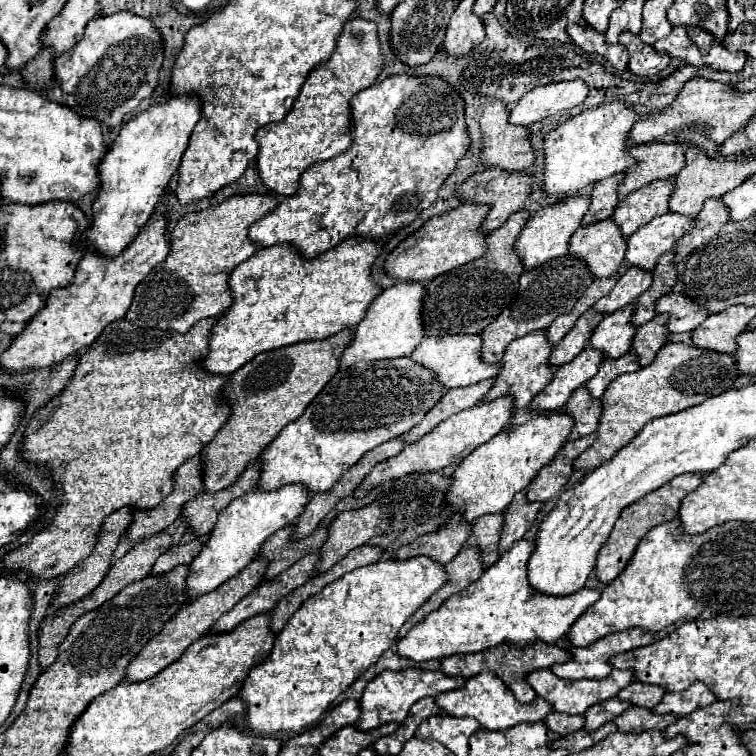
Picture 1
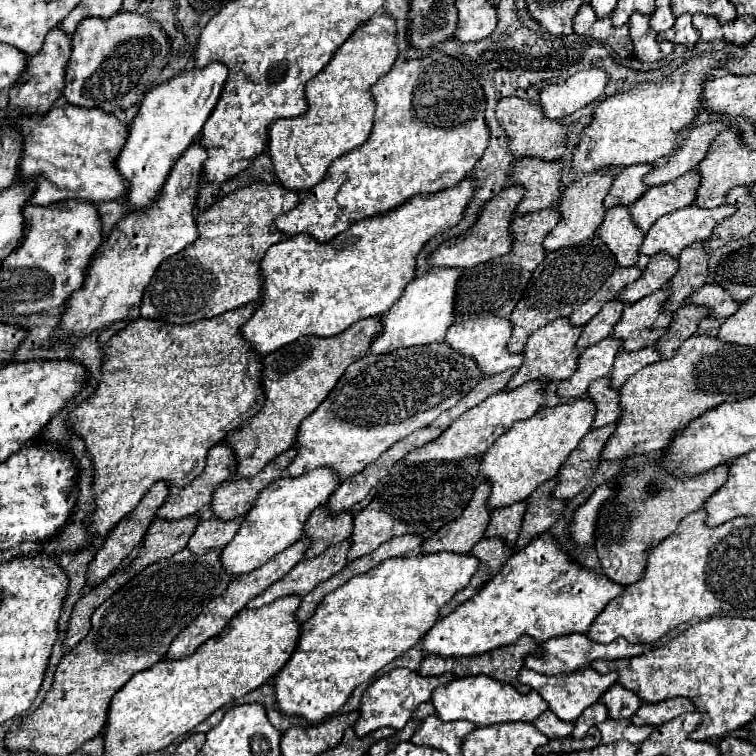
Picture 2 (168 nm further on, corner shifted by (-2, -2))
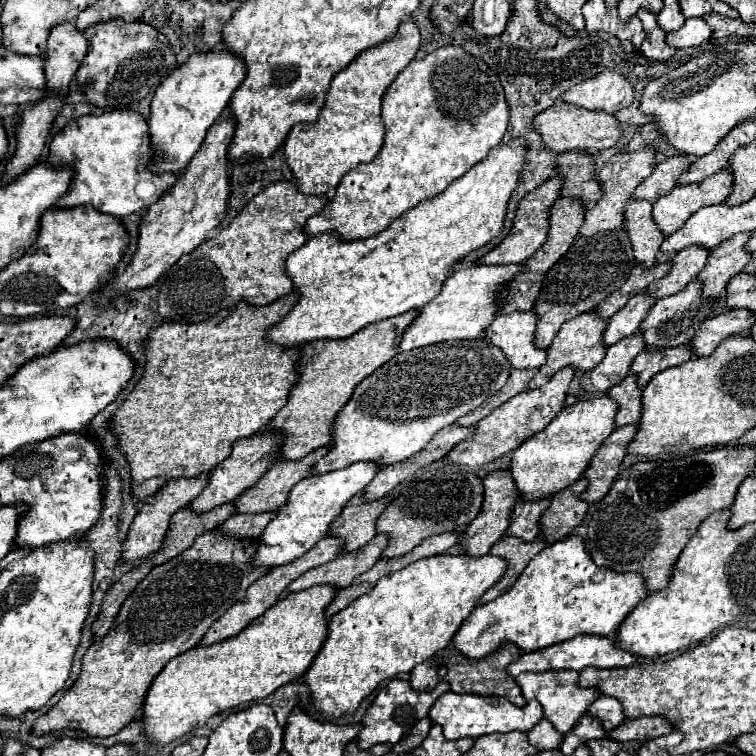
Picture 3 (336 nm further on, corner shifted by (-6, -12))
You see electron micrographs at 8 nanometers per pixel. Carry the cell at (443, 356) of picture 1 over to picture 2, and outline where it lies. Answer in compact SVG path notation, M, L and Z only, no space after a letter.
M485 316L477 320L465 320L465 324L453 324L445 340L451 344L451 348L461 350L465 356L473 356L481 372L485 376L491 376L509 368L519 368L523 362L523 354L509 354L509 348L507 348L509 338L511 338L511 322L507 318Z

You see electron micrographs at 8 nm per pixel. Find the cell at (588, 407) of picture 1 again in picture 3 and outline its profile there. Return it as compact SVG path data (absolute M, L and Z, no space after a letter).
M629 374L623 382L613 386L607 396L617 400L617 416L615 426L629 426L637 424L641 418L641 390L637 388L637 378Z

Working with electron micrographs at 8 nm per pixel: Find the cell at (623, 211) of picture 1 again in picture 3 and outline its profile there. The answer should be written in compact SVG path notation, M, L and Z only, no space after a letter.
M727 170L707 176L697 184L675 186L669 194L661 196L653 204L653 220L659 226L659 230L665 236L669 236L677 228L681 228L681 224L685 224L685 220L699 208L721 204L727 198L729 190L731 190L731 176Z

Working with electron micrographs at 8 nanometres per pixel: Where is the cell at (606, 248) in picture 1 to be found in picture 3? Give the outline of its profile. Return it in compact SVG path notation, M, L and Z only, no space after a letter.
M629 200L625 206L625 228L637 264L655 264L661 240L665 238L651 216L651 204L647 200Z

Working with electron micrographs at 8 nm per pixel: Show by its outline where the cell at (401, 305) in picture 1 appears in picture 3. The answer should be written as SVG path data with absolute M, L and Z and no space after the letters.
M473 266L467 270L453 272L443 282L441 292L423 306L419 316L405 328L403 338L399 342L399 352L407 352L413 348L423 348L449 340L473 340L481 336L481 332L495 320L495 296L493 292L505 284L513 274L517 274L521 266Z

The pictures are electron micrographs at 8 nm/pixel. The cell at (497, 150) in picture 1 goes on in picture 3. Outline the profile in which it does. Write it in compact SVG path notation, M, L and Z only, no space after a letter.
M565 102L553 104L545 112L539 112L533 120L533 126L539 132L539 136L543 138L545 148L549 148L555 154L573 152L573 150L575 152L585 152L585 154L597 154L605 148L615 146L615 142L621 136L619 124L611 114L607 114L607 112L589 112L585 108L577 108L577 106L565 104Z

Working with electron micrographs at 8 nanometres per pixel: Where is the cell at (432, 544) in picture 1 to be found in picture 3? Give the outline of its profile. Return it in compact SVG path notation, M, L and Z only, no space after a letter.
M509 470L505 472L491 472L485 480L483 480L483 508L479 512L479 516L467 526L467 530L461 534L461 550L463 554L467 556L485 556L491 548L493 542L497 542L503 532L507 530L509 526L509 514L513 510L513 504L517 502L517 492L515 492L515 484L511 480L511 474Z

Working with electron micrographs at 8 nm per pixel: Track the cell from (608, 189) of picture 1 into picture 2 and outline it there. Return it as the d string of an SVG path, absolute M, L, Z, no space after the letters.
M637 164L637 166L623 168L613 180L613 186L605 198L605 208L631 206L633 202L637 202L643 196L643 192L647 190L643 176L651 168L653 168L653 164Z

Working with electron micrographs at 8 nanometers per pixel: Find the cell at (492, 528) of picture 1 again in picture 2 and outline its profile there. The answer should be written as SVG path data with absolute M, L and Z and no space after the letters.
M527 500L493 510L491 512L491 522L489 522L489 528L487 528L485 536L503 538L505 544L513 546L519 538L519 532L521 532L521 522L523 522L525 508L527 508Z

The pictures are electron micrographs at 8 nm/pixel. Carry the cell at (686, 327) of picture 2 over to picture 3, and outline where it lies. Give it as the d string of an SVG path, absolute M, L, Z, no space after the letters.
M729 310L715 318L707 318L701 324L701 328L695 332L693 340L689 342L693 348L693 354L699 358L709 356L721 340L725 340L733 334L739 334L743 330L749 330L753 322L755 322L755 318L747 310Z

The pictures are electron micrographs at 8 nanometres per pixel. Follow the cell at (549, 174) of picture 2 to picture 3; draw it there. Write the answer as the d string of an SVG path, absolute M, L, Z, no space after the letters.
M569 152L559 154L555 164L555 174L563 178L561 198L581 200L585 206L593 206L601 198L601 188L593 172L595 160L589 154Z

